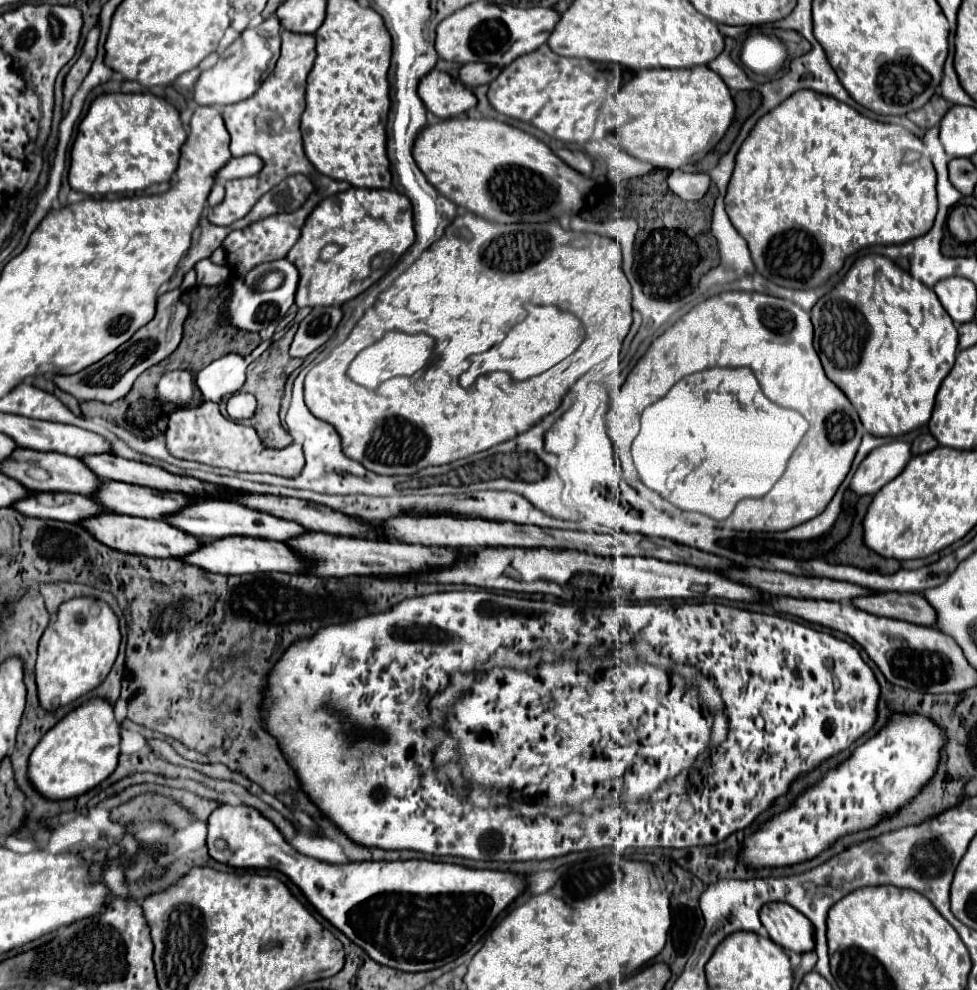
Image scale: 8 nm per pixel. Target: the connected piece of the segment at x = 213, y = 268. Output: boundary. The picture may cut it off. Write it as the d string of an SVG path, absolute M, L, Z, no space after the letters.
M199 260L195 264L195 272L197 272L197 284L221 284L225 280L229 280L229 266L217 266L211 260Z

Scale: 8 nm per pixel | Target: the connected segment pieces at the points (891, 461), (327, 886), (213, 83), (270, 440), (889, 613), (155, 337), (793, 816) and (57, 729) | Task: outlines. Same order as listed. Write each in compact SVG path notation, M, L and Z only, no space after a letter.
M895 440L871 450L851 478L851 490L857 494L875 494L893 480L911 458L909 444Z
M219 806L209 816L207 846L211 858L233 868L271 868L283 872L291 878L293 884L301 888L301 892L319 910L319 914L335 924L335 928L339 928L353 944L363 948L375 962L403 972L425 972L441 968L447 962L453 962L455 958L469 952L491 932L497 916L527 888L527 878L523 874L473 870L457 864L441 864L429 860L347 864L321 862L289 846L279 830L249 806Z
M275 16L267 18L257 28L247 28L241 32L241 36L219 56L217 64L203 70L199 80L193 86L193 100L199 106L229 106L243 102L251 98L259 86L261 80L271 72L271 62L275 66L279 58L279 44L281 44L281 24Z
M294 324L290 327L289 330L285 332L283 338L271 342L271 346L269 346L257 360L253 360L253 362L249 364L249 368L247 368L247 382L245 382L245 386L243 386L243 392L255 394L255 398L257 398L257 402L259 402L255 416L249 418L247 424L257 430L261 442L263 442L267 448L287 448L287 446L293 442L291 434L289 434L289 432L281 426L281 422L279 422L279 406L281 406L281 396L283 396L283 386L285 386L287 376L289 376L297 366L303 364L301 358L289 356L290 344L293 341L297 329L298 324Z
M873 592L869 596L857 596L849 602L855 608L861 608L875 616L897 618L921 626L935 624L935 610L917 592Z
M171 290L171 292L161 294L157 298L155 318L149 324L145 324L143 328L139 328L129 342L125 342L115 352L107 354L103 360L87 366L85 370L77 372L77 374L69 374L69 376L57 374L57 376L53 376L53 382L61 390L75 396L79 402L83 402L83 400L115 402L119 398L125 398L129 394L135 378L141 372L145 372L153 364L167 358L179 346L181 336L183 336L183 322L185 322L187 314L189 314L189 308L183 302L179 302L179 296L181 296L181 290Z
M895 714L887 728L861 744L849 760L801 794L793 808L751 834L739 854L741 862L755 868L805 862L831 846L839 836L877 824L883 816L893 814L917 796L921 786L935 774L941 748L943 734L929 718Z
M93 698L69 712L41 738L31 752L27 766L31 786L47 800L69 800L93 790L117 766L119 730L121 726L113 716L113 706L101 698Z

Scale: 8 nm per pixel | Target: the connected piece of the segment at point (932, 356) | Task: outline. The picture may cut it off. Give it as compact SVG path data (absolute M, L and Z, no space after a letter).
M863 256L857 260L845 278L813 306L811 322L823 370L851 400L865 432L871 436L901 436L929 422L935 394L955 364L958 332L931 288L907 274L889 274L885 266L889 262L881 256Z

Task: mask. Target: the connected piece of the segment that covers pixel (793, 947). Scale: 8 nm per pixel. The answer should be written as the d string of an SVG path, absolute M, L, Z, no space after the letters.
M769 902L761 908L761 924L769 938L785 950L803 954L813 950L813 924L785 902Z

